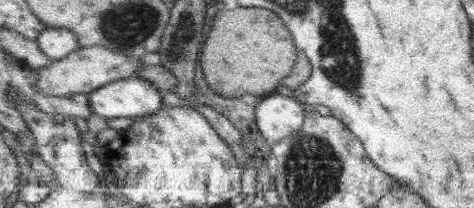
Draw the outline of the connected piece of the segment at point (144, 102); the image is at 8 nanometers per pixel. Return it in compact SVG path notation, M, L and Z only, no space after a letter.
M137 76L110 82L88 95L93 113L103 119L145 117L167 105L157 85Z

